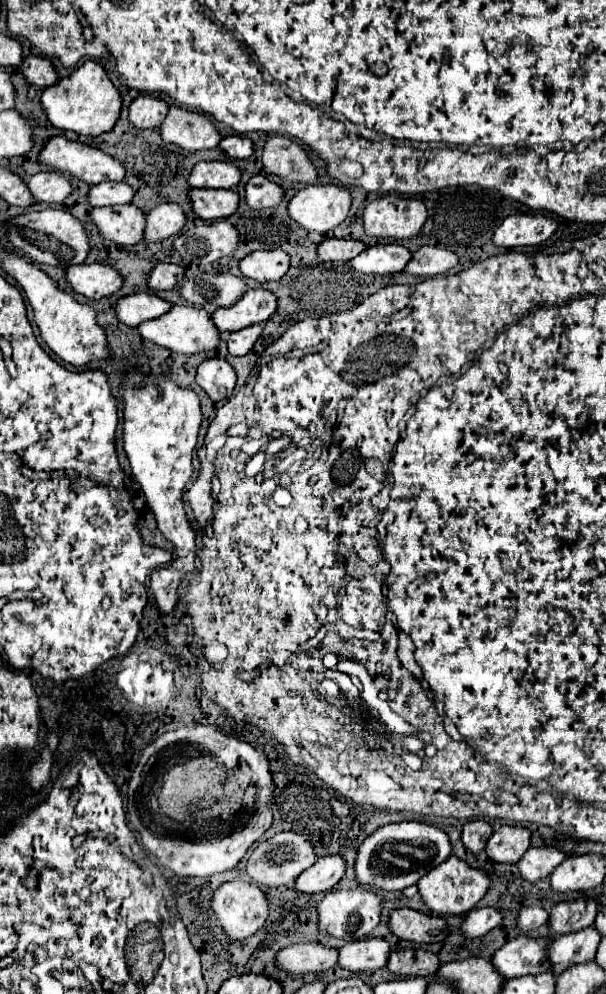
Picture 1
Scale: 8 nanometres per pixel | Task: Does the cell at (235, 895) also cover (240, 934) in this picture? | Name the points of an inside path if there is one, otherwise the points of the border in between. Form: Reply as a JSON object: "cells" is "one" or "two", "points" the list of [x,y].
{"cells":"one","points":[[236,915]]}

